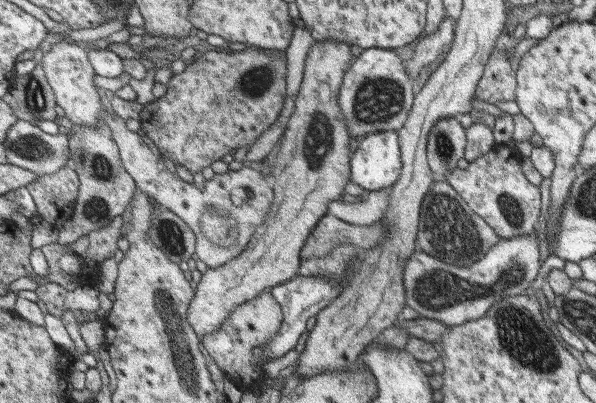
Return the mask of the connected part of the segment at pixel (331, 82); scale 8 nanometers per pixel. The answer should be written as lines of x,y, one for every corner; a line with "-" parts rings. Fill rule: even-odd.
314,41
310,46
304,60
304,73
294,100
294,109
288,117
284,135
279,139
280,150
271,162
270,173
267,176
267,181
271,183
273,191
270,208
266,212
264,223
254,228
252,237
246,242
244,250
240,251
238,256
222,265
208,268
201,274
196,297
190,302
188,315
190,327
194,328
198,336
209,335
210,332
218,330
218,326
222,326
222,323
229,319
230,313
233,313
238,305
253,301
258,294
262,293
262,290
270,290
272,286
288,282
290,278
297,275
300,253
304,249
305,242
317,227
318,221
325,217
328,202
338,200
344,183
348,181
348,166
351,166
351,163
348,163
350,131
344,123
345,116
341,113
339,91
345,74
356,58
358,55
354,55
354,47
350,47
350,43

